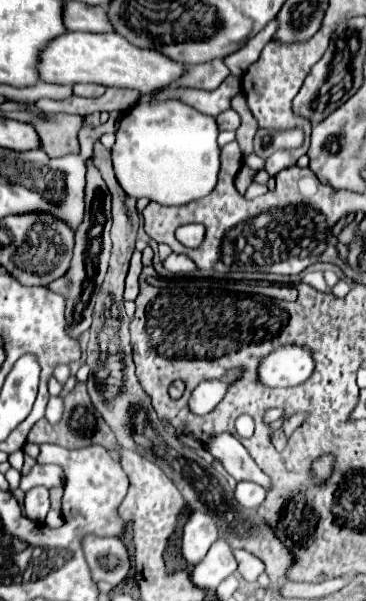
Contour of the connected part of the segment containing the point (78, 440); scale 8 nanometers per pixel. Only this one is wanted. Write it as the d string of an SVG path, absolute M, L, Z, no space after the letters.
M78 383L66 397L64 397L64 417L58 425L50 425L46 419L40 419L28 433L28 441L30 443L56 443L68 449L80 449L80 447L88 447L88 445L102 445L106 449L114 449L116 447L116 439L114 433L110 431L110 427L106 425L106 421L102 419L102 415L94 409L88 393L86 393L86 385Z

